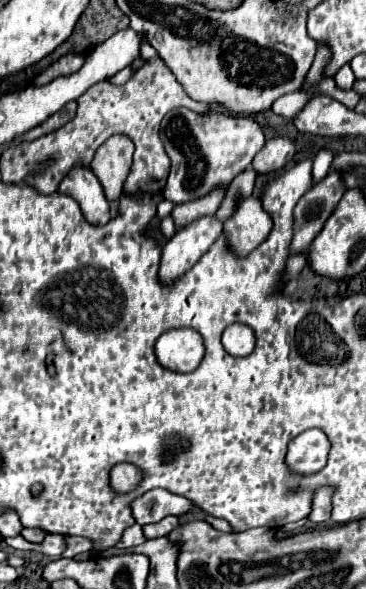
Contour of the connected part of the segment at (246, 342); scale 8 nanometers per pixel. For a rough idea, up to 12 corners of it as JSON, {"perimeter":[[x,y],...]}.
{"perimeter":[[233,323],[223,331],[223,347],[247,357],[255,347],[249,325]]}

